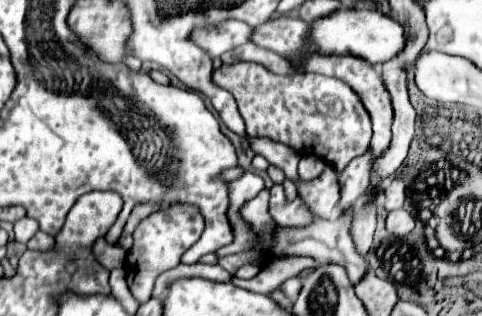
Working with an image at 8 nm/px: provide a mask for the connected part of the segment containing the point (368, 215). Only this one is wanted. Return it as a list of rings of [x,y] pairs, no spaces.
[[[367,202],[363,206],[355,206],[353,212],[353,226],[351,226],[351,234],[355,240],[355,246],[359,248],[359,252],[367,254],[373,242],[373,232],[375,232],[375,216],[377,216],[377,206]]]

